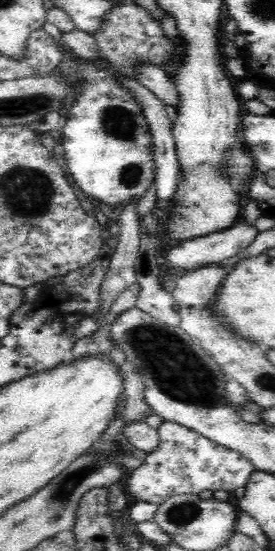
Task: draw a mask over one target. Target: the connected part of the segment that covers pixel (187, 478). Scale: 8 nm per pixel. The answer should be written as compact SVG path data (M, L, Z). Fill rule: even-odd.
M164 420L156 426L159 440L155 450L146 453L144 463L133 469L126 482L126 492L133 500L161 504L172 496L199 494L203 490L227 490L233 493L245 486L255 472L255 465L241 453L204 437L195 430Z

